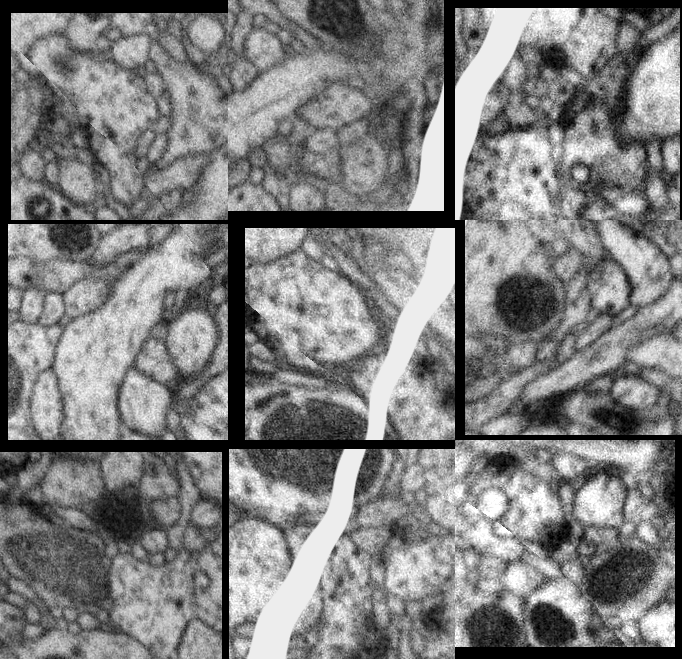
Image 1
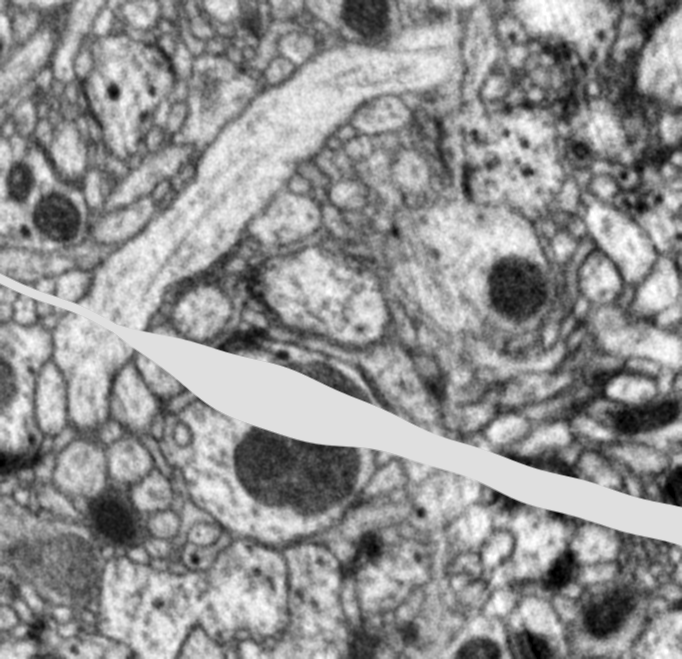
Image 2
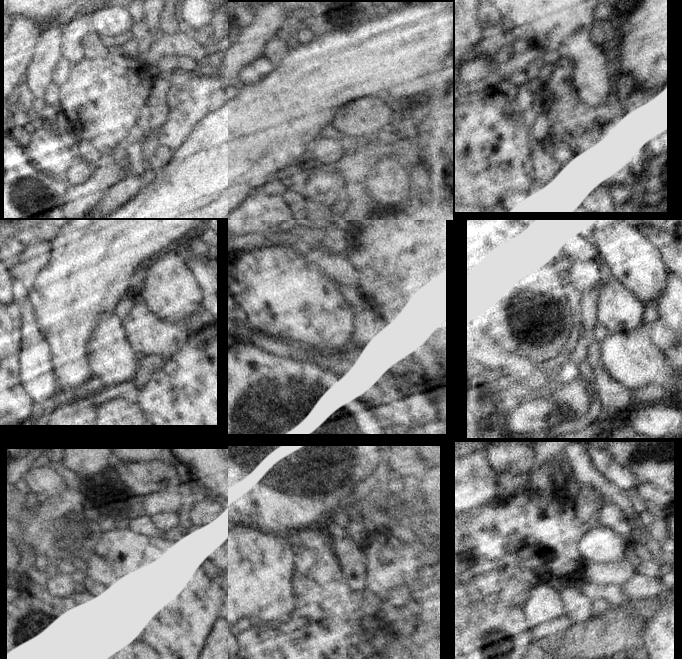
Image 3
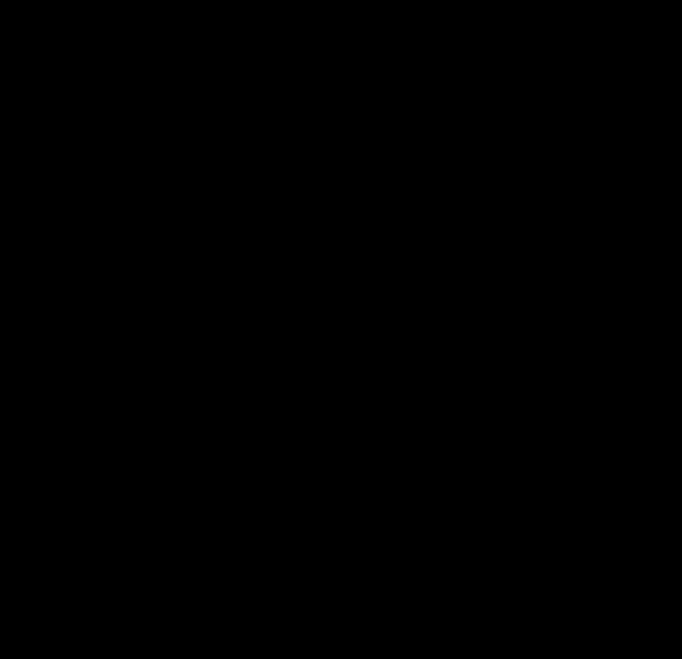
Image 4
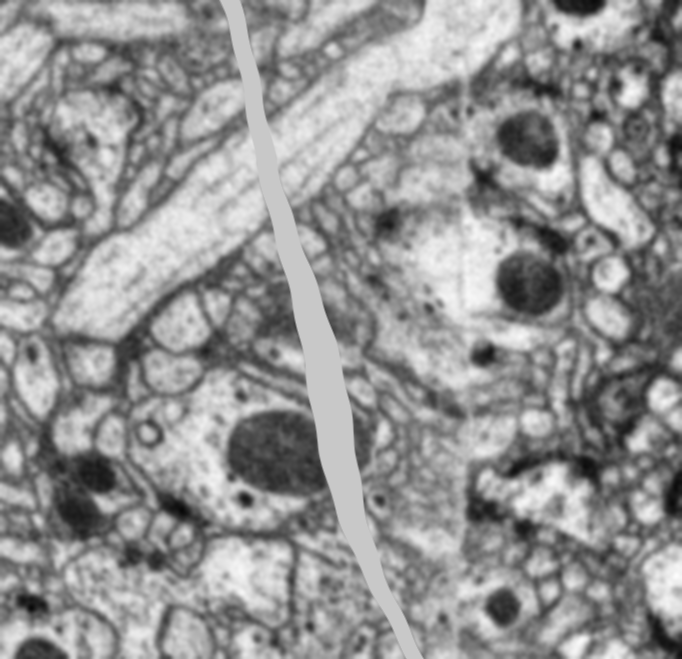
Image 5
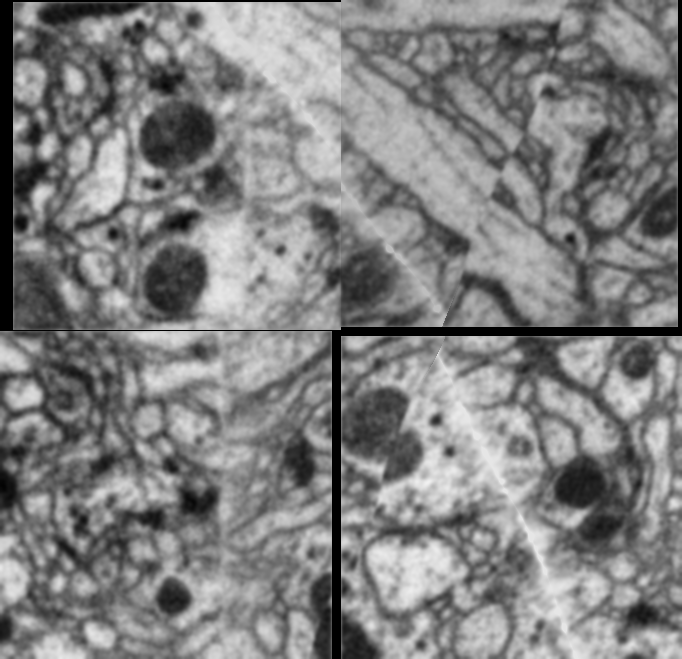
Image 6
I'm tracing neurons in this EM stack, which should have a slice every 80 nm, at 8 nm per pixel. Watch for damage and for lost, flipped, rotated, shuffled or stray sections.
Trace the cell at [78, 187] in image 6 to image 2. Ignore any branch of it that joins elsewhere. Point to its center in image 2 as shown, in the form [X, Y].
[625, 240]

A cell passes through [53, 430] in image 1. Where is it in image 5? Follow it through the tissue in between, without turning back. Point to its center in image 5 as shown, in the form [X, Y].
[36, 383]

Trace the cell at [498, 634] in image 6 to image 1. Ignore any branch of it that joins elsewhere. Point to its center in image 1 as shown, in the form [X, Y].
[200, 649]

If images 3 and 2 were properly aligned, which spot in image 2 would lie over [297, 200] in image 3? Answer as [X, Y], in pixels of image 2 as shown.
[325, 201]

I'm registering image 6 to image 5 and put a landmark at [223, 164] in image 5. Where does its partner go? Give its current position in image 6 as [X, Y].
[452, 141]

